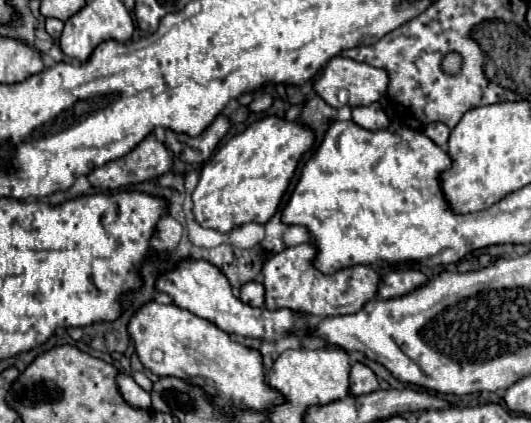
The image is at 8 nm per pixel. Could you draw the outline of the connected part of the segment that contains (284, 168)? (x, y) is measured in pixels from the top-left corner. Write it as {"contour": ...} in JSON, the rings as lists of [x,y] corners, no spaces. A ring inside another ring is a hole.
{"contour":[[[265,116],[257,122],[253,122],[247,130],[229,138],[215,152],[215,156],[201,168],[199,184],[193,192],[195,220],[203,228],[213,228],[219,232],[229,232],[233,226],[241,226],[241,224],[249,224],[249,222],[265,224],[277,212],[279,202],[295,174],[295,166],[299,164],[301,156],[313,148],[313,142],[315,142],[315,132],[301,122],[289,122],[279,116]]]}

